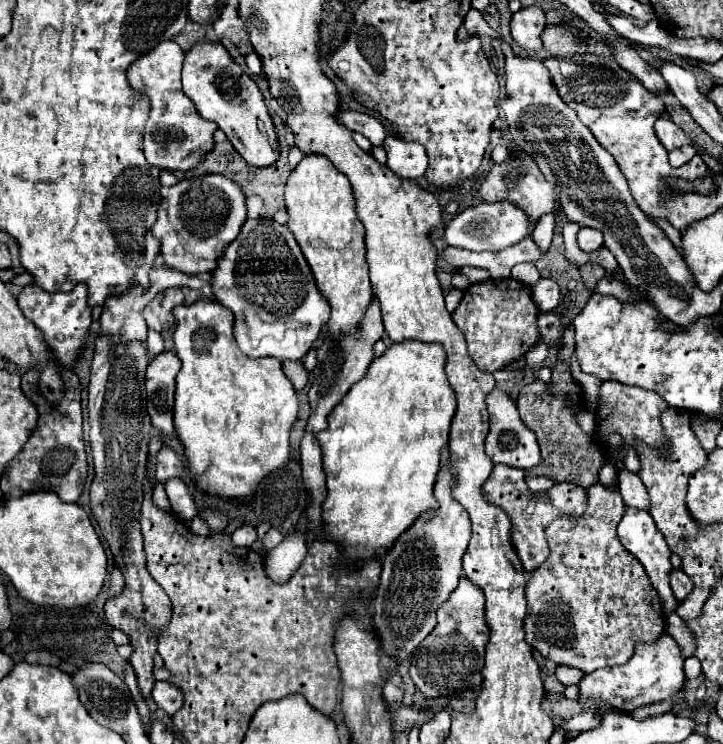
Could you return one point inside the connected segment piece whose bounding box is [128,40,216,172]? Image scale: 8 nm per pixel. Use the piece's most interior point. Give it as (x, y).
(176, 138)

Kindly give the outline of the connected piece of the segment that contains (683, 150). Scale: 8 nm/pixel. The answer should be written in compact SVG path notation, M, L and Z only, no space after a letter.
M690 144L680 146L680 148L672 150L672 152L668 152L670 164L686 164L686 162L690 162L690 158L692 158L694 154L696 154L696 148L690 146Z

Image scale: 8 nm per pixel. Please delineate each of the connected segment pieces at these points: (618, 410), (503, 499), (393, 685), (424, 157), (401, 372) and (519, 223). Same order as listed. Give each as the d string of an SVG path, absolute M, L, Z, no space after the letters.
M602 382L600 386L600 406L596 412L596 424L600 426L602 434L610 434L610 432L618 432L622 434L624 442L626 442L626 456L624 456L624 466L630 472L638 472L640 470L640 460L638 454L632 450L630 442L634 438L640 438L652 446L660 444L660 438L664 440L662 434L662 424L660 424L660 414L662 410L668 408L668 404L656 394L656 392L648 392L644 388L636 388L636 386L626 386L622 382Z
M502 464L494 466L494 470L482 490L484 490L484 496L492 504L502 506L508 512L508 516L512 518L512 542L516 546L516 552L518 552L526 572L536 570L536 566L540 566L550 554L550 550L546 546L546 538L544 538L544 528L560 516L576 518L586 510L586 490L584 488L580 488L576 484L554 484L550 492L534 494L526 486L524 470L518 470L512 466L502 466Z
M394 672L392 676L388 676L386 684L384 684L384 696L388 702L400 702L402 700L402 678L398 676L398 672Z
M388 136L384 140L384 150L388 154L386 164L398 178L420 178L428 168L428 154L424 146L416 142Z
M402 342L402 344L392 344L380 358L376 358L370 368L368 374L358 380L356 384L352 384L350 392L342 398L342 402L330 412L328 416L328 428L322 430L318 434L318 442L322 446L322 462L324 462L324 472L326 472L326 498L322 502L322 528L310 532L310 538L322 536L330 542L340 542L342 550L344 550L344 558L350 560L370 560L370 558L382 558L396 542L396 538L400 538L402 532L406 532L412 522L416 522L416 518L428 510L436 510L438 502L432 494L432 488L436 484L436 474L440 470L440 454L442 448L448 444L448 434L450 434L450 422L452 416L456 412L456 396L454 390L448 386L448 378L444 374L444 348L440 348L438 344L426 344L426 342Z
M482 202L474 208L462 210L456 218L452 218L446 224L444 242L448 246L472 250L472 252L482 252L482 250L498 252L498 250L508 248L508 246L520 242L522 238L526 238L528 236L528 226L530 226L530 220L518 206L508 204L508 202L496 202L496 204Z

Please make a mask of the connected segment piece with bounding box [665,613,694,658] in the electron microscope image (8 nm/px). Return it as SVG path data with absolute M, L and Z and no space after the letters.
M669 614L666 616L666 632L670 634L681 647L686 658L690 658L694 654L694 636L691 630L684 624L683 620L677 614Z

